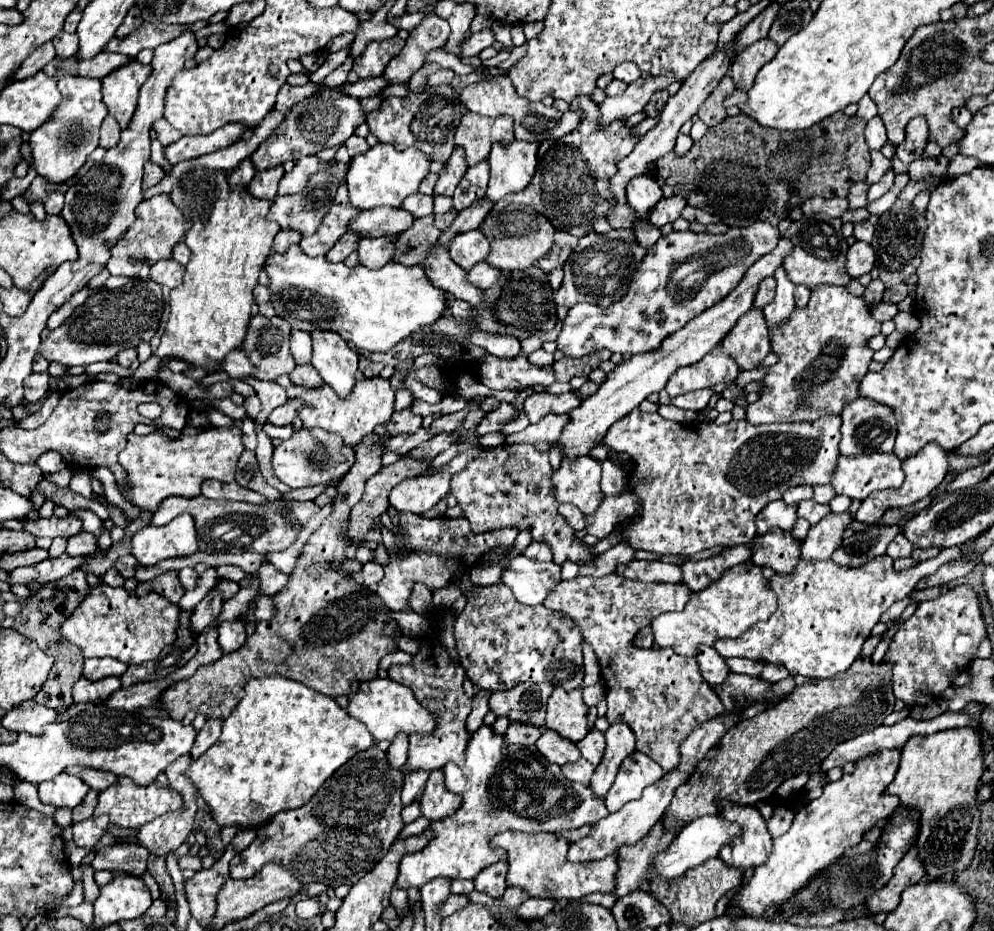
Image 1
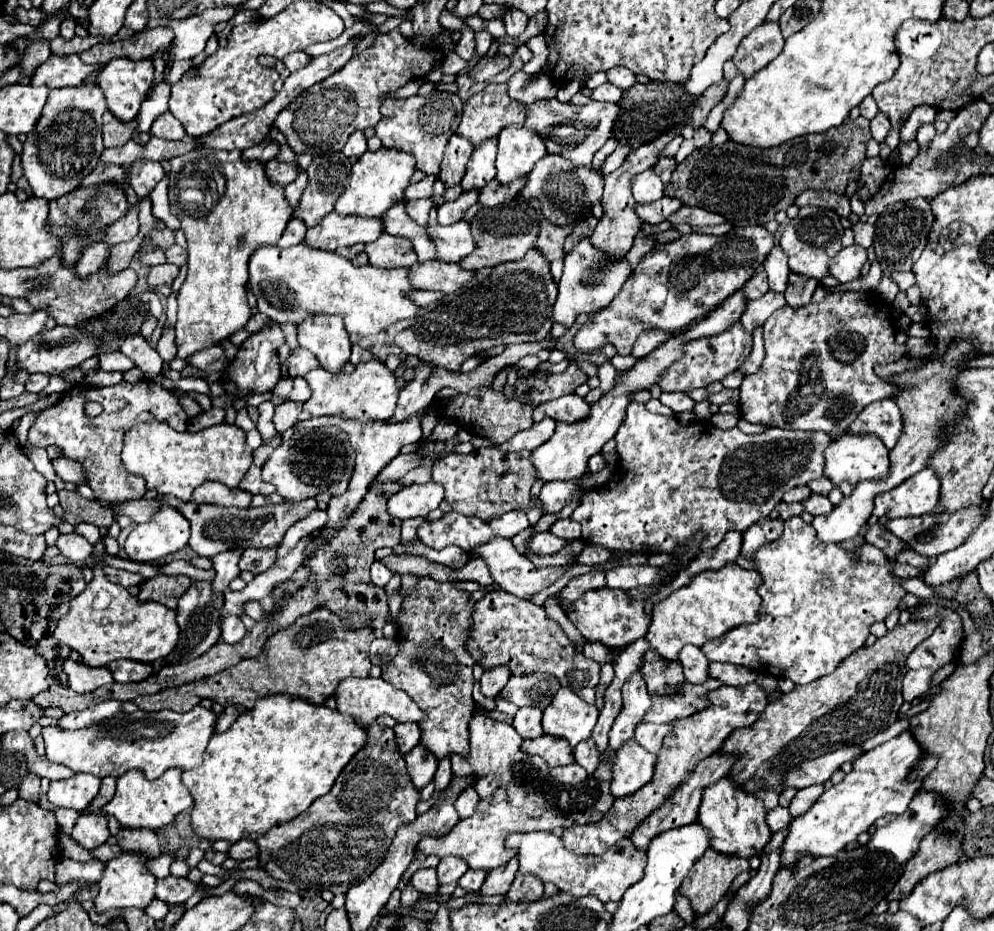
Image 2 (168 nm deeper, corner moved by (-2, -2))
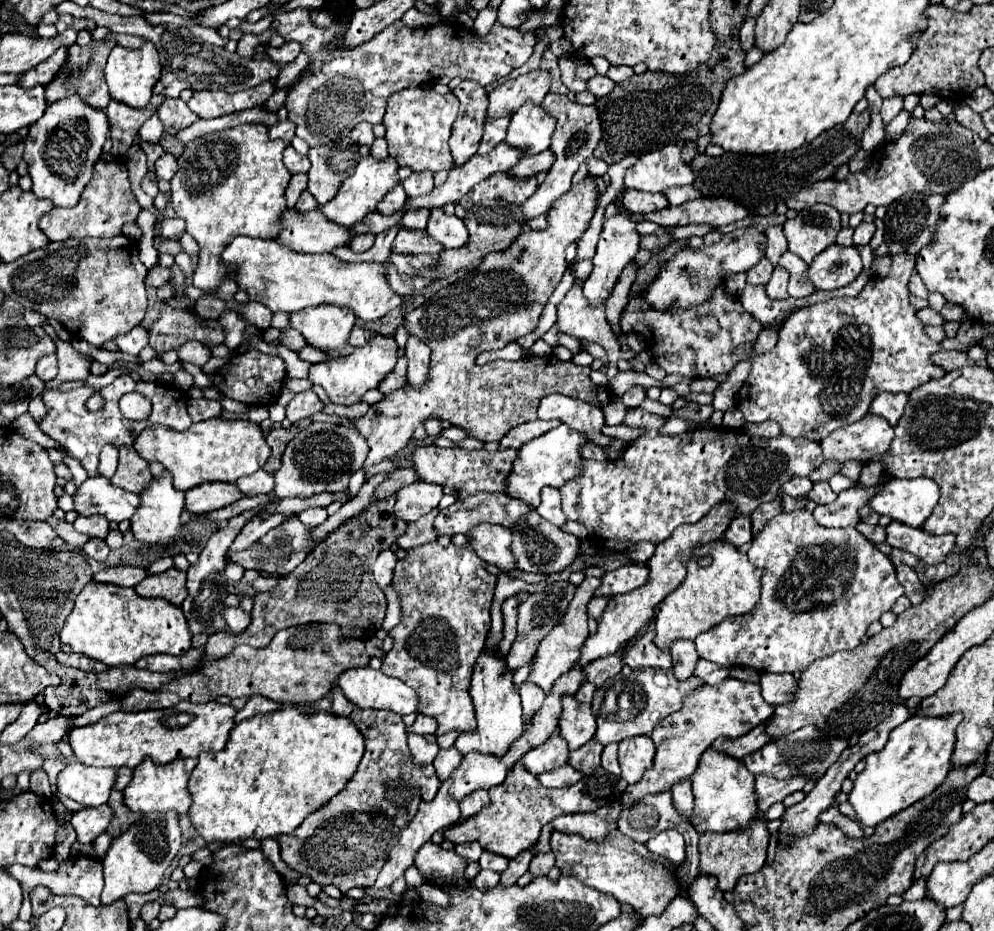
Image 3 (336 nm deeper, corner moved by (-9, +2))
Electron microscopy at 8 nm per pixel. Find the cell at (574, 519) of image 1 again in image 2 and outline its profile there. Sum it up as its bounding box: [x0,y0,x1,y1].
[551,517,581,541]

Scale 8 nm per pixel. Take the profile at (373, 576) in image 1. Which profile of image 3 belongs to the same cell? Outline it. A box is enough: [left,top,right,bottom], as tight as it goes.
[372,549,396,591]

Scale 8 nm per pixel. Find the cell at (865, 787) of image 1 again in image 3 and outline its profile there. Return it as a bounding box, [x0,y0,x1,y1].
[848,713,962,827]

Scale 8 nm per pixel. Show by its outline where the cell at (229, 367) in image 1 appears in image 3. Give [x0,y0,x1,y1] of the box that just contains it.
[178,341,210,367]

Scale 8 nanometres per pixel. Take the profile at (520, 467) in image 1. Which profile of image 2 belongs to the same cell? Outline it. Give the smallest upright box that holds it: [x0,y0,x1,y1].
[433,447,537,521]

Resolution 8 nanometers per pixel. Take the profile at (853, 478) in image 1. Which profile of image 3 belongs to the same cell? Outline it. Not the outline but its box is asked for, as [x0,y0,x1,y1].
[820,413,894,463]

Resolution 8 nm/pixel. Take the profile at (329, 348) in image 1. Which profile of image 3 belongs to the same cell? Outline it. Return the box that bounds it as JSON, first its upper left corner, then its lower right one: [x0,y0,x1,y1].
[290,305,354,347]

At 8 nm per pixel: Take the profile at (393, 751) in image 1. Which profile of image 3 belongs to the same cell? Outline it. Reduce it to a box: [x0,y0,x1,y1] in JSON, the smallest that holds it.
[410,713,438,735]

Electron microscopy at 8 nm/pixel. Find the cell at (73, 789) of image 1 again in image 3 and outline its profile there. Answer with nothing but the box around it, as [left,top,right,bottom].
[58,763,116,807]

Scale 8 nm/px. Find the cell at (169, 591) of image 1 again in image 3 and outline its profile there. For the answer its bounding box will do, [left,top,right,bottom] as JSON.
[134,569,186,607]

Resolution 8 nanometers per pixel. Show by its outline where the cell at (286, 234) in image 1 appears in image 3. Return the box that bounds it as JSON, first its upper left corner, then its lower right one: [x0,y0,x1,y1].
[296,191,318,213]

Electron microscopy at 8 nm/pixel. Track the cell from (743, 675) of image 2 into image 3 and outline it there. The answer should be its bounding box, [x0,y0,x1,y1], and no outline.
[692,659,728,685]

